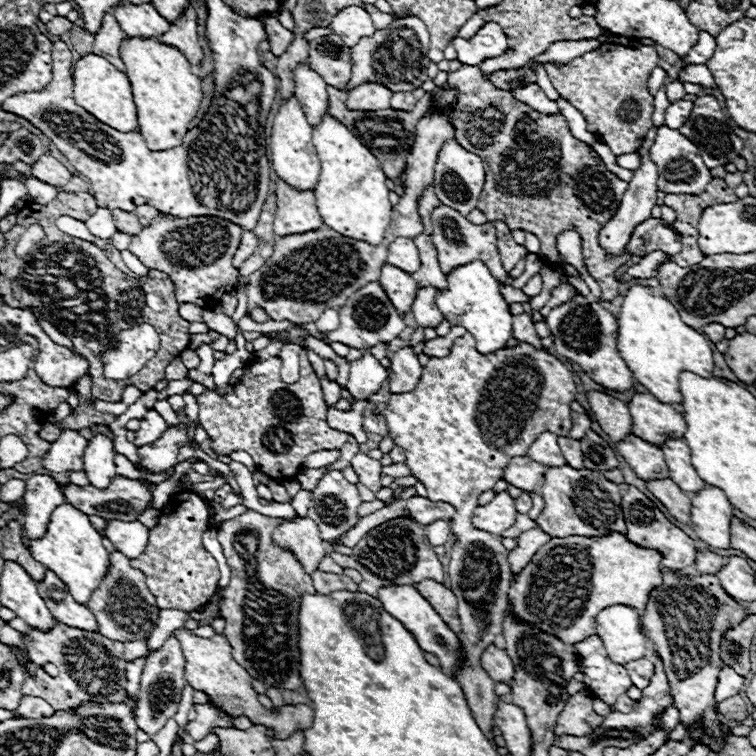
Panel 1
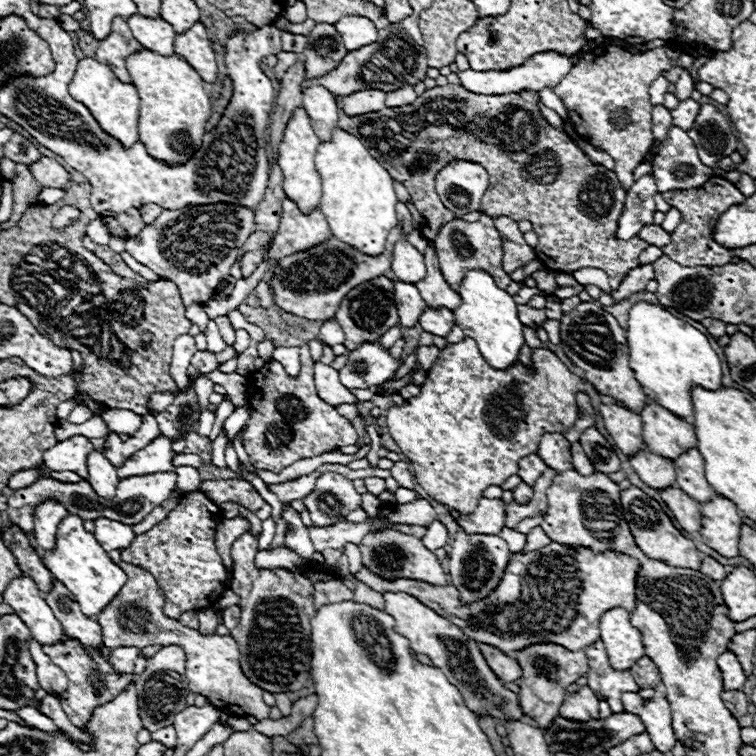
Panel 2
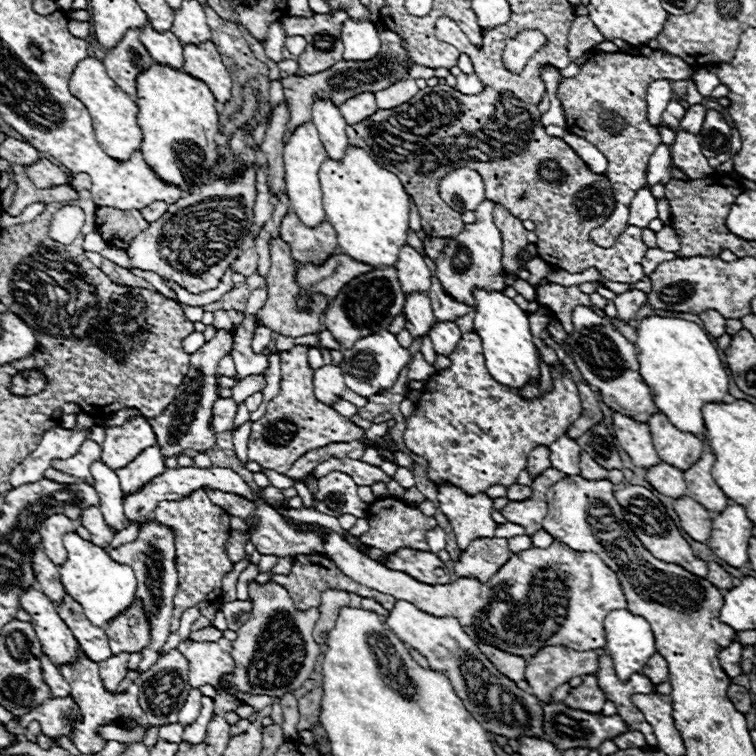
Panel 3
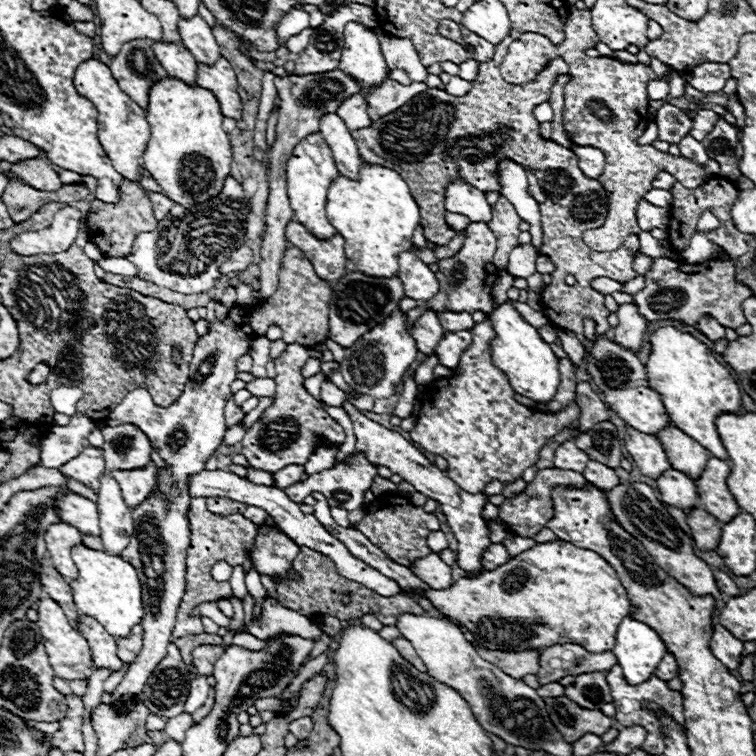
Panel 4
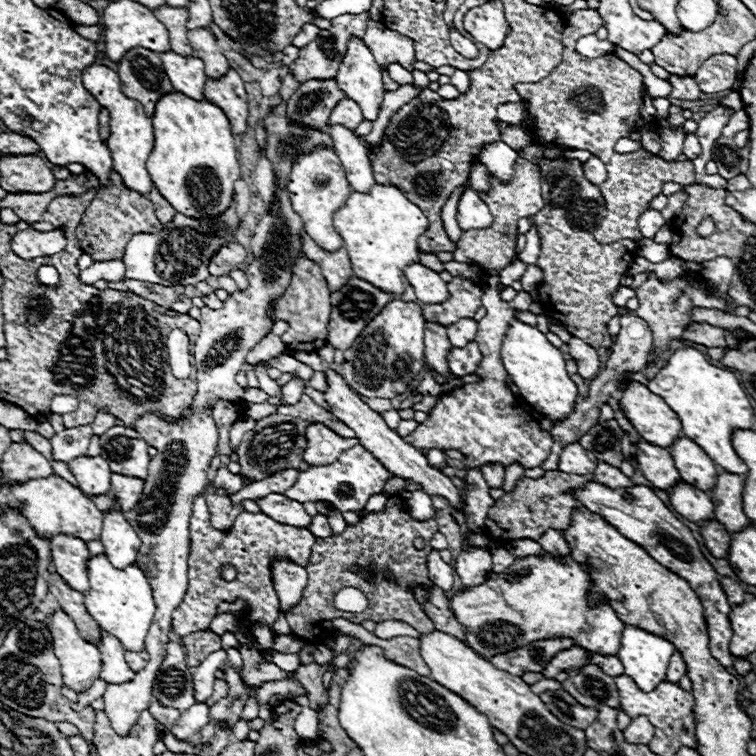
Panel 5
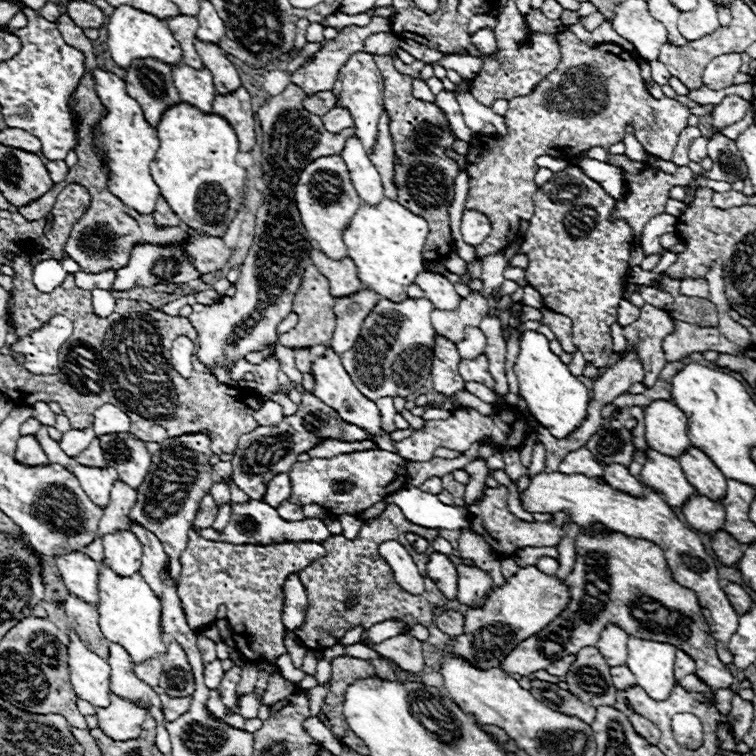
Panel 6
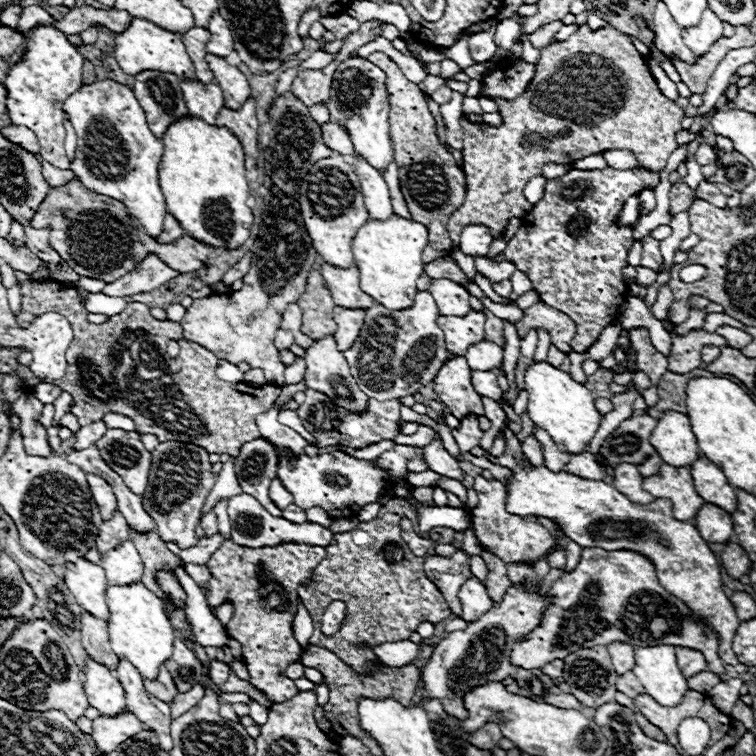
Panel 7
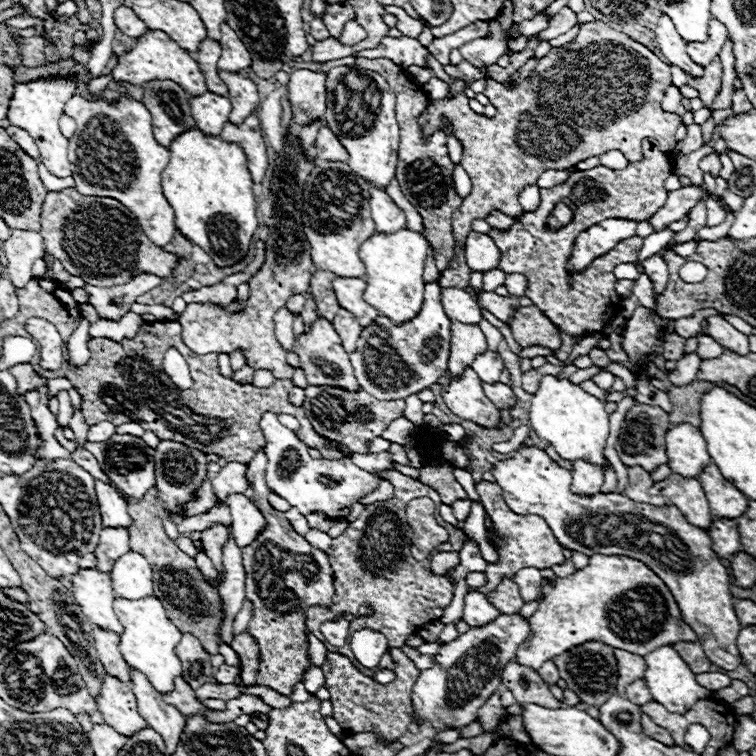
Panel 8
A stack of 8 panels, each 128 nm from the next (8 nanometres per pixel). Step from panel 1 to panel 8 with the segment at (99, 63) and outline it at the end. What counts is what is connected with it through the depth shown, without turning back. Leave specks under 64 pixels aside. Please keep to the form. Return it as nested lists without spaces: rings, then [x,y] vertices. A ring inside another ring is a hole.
[[[74,94],[66,102],[64,112],[76,122],[76,134],[70,138],[70,148],[68,148],[72,178],[76,182],[74,188],[84,196],[116,198],[118,202],[128,206],[128,210],[132,210],[132,214],[136,214],[144,234],[156,246],[168,244],[172,240],[176,224],[174,224],[174,212],[172,212],[168,200],[162,194],[160,174],[170,160],[170,152],[168,152],[168,148],[160,146],[154,140],[152,116],[146,110],[146,106],[138,100],[134,100],[134,98],[128,98],[128,96],[120,96],[120,98],[116,98],[116,102],[106,102],[104,98],[90,98],[88,100],[80,94]]]

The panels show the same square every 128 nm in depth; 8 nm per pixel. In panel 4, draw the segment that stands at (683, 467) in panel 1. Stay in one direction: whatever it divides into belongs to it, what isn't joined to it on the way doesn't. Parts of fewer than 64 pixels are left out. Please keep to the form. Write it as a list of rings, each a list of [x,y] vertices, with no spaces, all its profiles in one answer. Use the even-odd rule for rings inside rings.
[[[710,456],[704,472],[698,476],[698,480],[694,480],[700,504],[720,522],[730,522],[740,510],[732,494],[726,490],[728,474],[730,474],[728,462]]]

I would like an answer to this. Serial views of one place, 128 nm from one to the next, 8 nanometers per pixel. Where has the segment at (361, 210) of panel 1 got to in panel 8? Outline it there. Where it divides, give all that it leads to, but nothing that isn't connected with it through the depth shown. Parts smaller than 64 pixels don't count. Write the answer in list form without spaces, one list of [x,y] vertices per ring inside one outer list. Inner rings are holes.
[[[408,228],[394,234],[374,232],[358,250],[360,260],[366,266],[366,290],[364,300],[394,322],[406,322],[414,318],[422,308],[424,296],[424,260],[428,254],[428,242],[422,234]]]

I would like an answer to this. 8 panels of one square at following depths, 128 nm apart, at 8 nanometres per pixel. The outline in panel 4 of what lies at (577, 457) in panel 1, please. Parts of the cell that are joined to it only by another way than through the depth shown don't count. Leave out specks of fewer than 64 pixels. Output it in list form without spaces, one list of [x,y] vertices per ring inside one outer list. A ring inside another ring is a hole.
[[[588,460],[582,474],[584,474],[584,478],[588,482],[592,482],[594,486],[600,486],[604,490],[612,490],[614,486],[620,484],[614,468],[608,468],[608,466],[604,466],[604,464],[596,462],[596,460]]]

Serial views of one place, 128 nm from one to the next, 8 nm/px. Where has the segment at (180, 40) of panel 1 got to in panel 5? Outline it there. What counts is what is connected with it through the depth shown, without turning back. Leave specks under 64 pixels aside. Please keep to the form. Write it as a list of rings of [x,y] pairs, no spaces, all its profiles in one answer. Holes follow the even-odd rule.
[[[228,68],[228,72],[222,78],[206,78],[204,84],[204,96],[210,102],[216,102],[230,120],[230,126],[236,134],[246,132],[248,124],[248,100],[246,100],[246,90],[236,74],[236,70]]]

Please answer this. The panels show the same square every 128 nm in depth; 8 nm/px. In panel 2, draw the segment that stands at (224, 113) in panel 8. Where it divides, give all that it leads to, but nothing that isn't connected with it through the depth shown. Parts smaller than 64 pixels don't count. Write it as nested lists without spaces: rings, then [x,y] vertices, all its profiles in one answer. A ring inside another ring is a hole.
[[[134,14],[128,20],[128,26],[132,30],[132,34],[136,36],[136,40],[148,48],[148,50],[156,50],[164,56],[174,54],[174,30],[168,22],[164,22],[162,18],[148,18],[142,14]]]

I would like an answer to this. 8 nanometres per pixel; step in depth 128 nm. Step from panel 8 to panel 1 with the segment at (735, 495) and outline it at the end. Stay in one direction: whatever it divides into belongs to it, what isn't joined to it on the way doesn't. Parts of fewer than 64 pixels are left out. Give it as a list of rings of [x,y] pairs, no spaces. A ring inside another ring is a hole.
[[[634,392],[628,402],[632,414],[632,434],[660,446],[668,438],[682,438],[686,424],[672,404],[656,400],[650,392]]]

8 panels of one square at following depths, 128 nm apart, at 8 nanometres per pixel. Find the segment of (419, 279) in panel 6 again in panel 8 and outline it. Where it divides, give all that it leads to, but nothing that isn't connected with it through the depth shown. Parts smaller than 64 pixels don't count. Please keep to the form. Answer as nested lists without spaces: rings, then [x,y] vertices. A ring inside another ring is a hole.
[[[442,288],[440,302],[442,302],[444,312],[448,314],[450,320],[458,320],[464,324],[478,324],[482,320],[480,306],[462,288]]]

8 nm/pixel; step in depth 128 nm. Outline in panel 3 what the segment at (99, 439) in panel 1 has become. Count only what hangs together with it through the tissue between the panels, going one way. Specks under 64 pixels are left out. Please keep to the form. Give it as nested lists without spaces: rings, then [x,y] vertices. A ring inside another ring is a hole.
[[[96,460],[90,466],[92,478],[94,478],[94,490],[98,492],[100,498],[100,510],[104,514],[104,520],[114,526],[116,530],[124,530],[130,522],[124,518],[124,510],[122,510],[122,490],[120,490],[120,482],[114,470],[110,470],[104,462]]]

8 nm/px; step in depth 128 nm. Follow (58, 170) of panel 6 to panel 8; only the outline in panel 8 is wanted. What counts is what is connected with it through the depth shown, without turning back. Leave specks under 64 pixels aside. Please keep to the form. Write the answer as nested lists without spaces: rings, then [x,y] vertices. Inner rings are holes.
[[[42,163],[38,164],[38,172],[48,192],[56,192],[56,190],[64,190],[64,188],[72,188],[72,186],[74,186],[74,178],[72,178],[72,176],[68,176],[68,178],[58,178],[58,176],[50,174],[50,172],[46,170],[46,166]]]

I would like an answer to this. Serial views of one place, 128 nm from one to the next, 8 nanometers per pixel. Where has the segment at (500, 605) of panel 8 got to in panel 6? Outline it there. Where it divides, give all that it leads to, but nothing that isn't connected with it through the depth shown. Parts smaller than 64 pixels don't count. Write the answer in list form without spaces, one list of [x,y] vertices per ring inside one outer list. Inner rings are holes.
[[[470,528],[462,530],[458,540],[458,552],[460,556],[468,556],[468,560],[472,560],[482,570],[488,570],[488,574],[492,574],[494,586],[502,586],[506,582],[506,578],[500,572],[498,554],[486,544],[486,540],[480,534],[472,532]]]

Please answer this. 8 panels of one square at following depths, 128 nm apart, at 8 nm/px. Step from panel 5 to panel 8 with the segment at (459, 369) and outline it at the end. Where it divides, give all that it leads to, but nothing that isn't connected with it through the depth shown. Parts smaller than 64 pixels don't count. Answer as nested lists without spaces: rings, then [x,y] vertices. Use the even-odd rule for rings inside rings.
[[[482,382],[482,390],[488,396],[488,400],[494,402],[496,408],[506,408],[506,406],[514,406],[516,404],[512,388],[506,386],[506,384],[502,384],[502,382],[498,382],[498,384]]]

